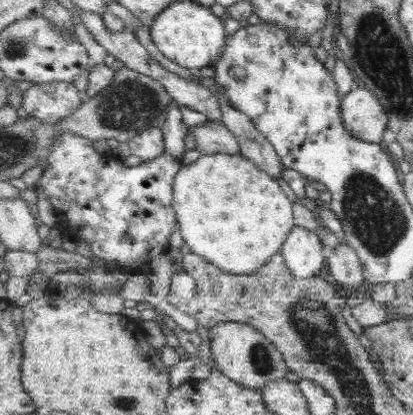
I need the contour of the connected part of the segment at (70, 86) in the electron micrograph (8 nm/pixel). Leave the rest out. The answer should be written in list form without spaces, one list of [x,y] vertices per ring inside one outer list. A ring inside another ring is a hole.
[[[75,83],[36,84],[22,93],[21,112],[55,125],[76,113],[84,101],[85,97]]]

